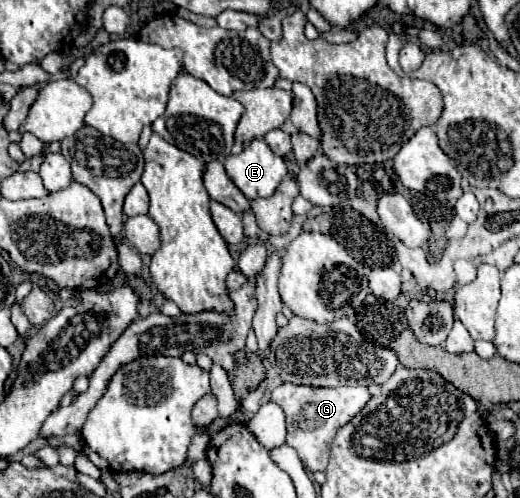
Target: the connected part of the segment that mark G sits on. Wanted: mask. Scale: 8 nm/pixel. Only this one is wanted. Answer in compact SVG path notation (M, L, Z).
M281 383L271 391L271 401L283 407L287 415L287 443L297 449L303 465L309 471L325 471L329 461L331 437L337 429L351 421L371 399L365 385L341 385L341 387L311 387Z

